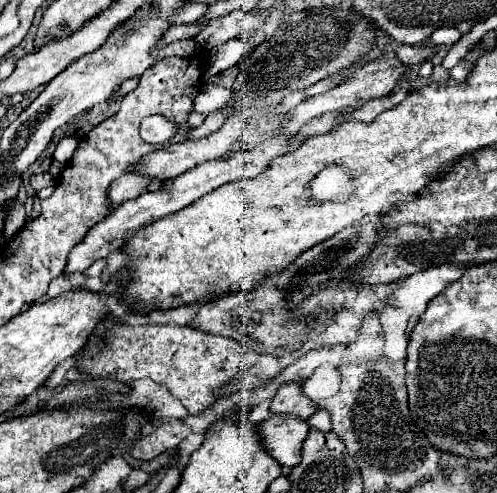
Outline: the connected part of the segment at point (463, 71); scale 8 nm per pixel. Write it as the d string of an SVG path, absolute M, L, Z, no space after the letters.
M461 60L461 62L451 70L451 78L463 80L465 76L469 76L469 72L471 72L473 66L475 66L475 62L465 62L465 60Z

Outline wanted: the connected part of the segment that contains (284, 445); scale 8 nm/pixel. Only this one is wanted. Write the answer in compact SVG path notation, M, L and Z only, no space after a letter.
M269 416L265 422L259 424L259 436L267 448L267 452L281 464L293 468L301 460L301 444L309 434L307 420L299 420L299 416Z

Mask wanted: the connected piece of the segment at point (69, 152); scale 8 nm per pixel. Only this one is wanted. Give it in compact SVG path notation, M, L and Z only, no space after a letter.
M72 135L61 139L56 146L53 158L63 165L69 163L78 144L78 135Z

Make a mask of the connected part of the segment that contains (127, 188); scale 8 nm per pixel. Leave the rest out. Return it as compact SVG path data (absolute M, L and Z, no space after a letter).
M123 174L121 178L111 182L111 188L107 190L107 200L111 206L119 206L125 200L141 196L149 186L149 182L151 180L141 174Z

